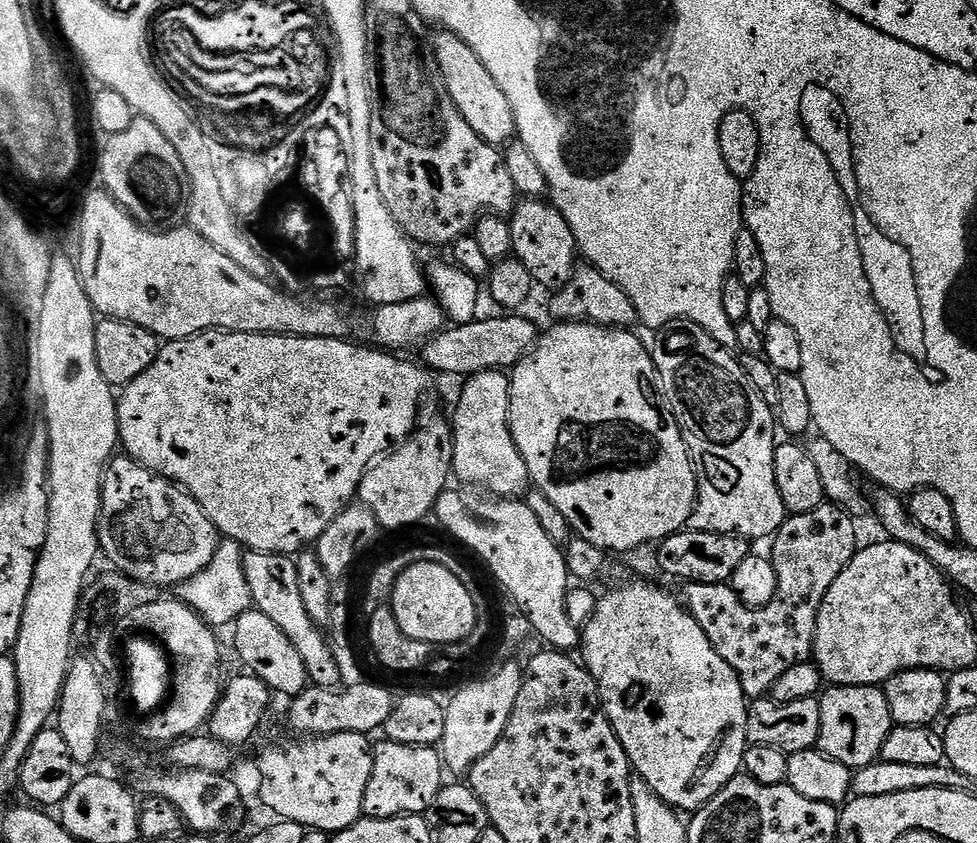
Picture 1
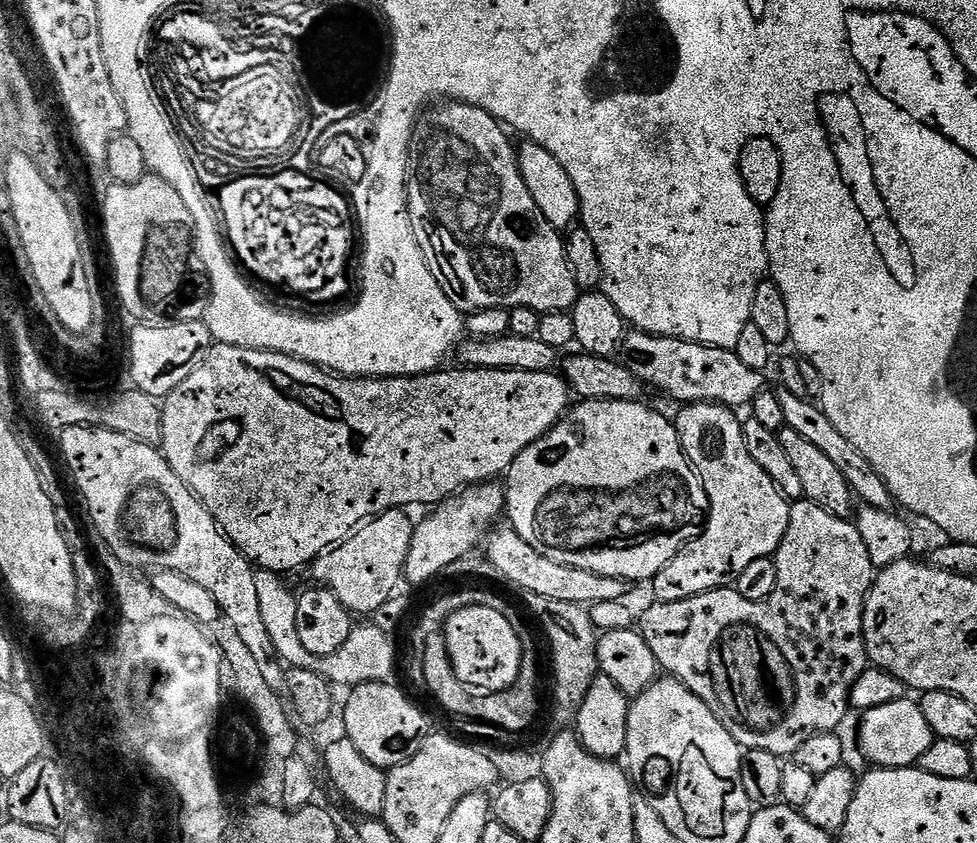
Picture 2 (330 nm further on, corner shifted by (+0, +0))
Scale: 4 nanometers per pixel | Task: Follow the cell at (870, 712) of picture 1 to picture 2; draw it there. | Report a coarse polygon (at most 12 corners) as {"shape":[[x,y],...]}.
{"shape":[[919,703],[874,706],[860,719],[869,765],[911,768],[934,739]]}

